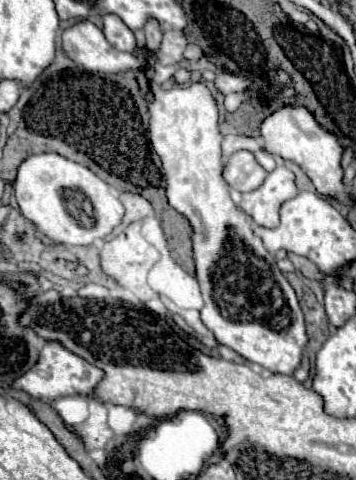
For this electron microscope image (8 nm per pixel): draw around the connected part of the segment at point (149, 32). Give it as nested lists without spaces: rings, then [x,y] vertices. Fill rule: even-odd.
[[[150,22],[150,24],[146,24],[144,34],[146,34],[146,48],[148,48],[148,52],[156,54],[160,50],[160,42],[162,42],[160,28],[154,22]]]

